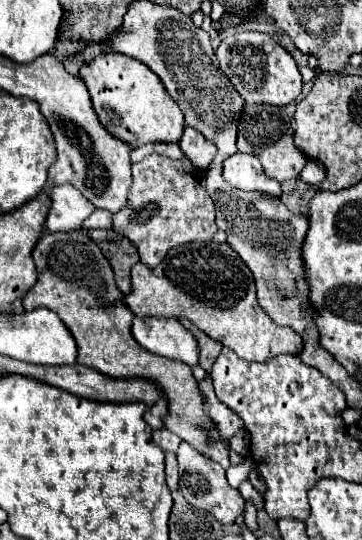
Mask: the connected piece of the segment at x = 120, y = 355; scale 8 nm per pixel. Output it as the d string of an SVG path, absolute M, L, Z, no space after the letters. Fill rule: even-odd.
M85 231L43 233L35 245L33 259L39 279L24 296L23 307L47 307L59 315L77 343L77 363L97 369L113 379L141 377L153 381L167 399L165 427L193 445L199 453L205 453L205 457L221 463L221 467L227 469L227 441L217 431L215 421L207 415L207 411L203 411L205 397L197 379L193 377L193 369L181 361L165 359L139 347L131 335L131 323L135 315L129 313L129 307L123 303L123 293L115 287L113 269L91 237Z

